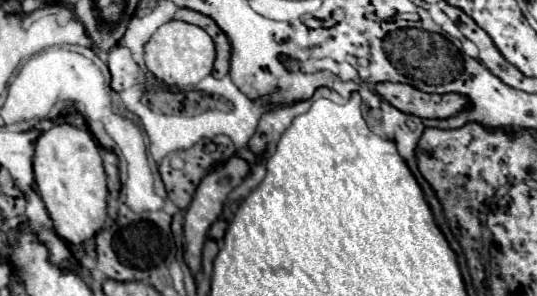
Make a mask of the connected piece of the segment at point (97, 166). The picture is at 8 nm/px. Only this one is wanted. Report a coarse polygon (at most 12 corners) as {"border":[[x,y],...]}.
{"border":[[87,129],[39,133],[39,195],[67,243],[103,227],[107,177]]}

